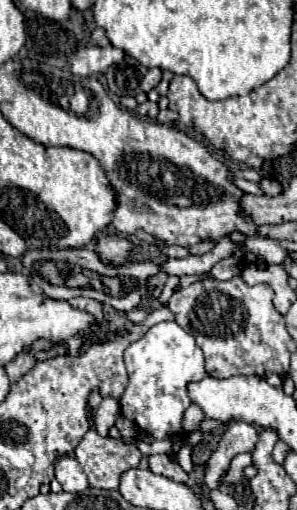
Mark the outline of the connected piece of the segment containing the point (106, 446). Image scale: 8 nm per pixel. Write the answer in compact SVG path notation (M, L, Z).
M89 429L87 435L83 437L83 441L79 443L79 447L75 449L75 459L83 465L87 477L89 477L89 485L95 489L117 489L119 487L119 477L131 469L139 465L139 459L143 455L139 453L137 445L133 443L125 443L121 439L111 439L111 437L99 437L97 431Z

